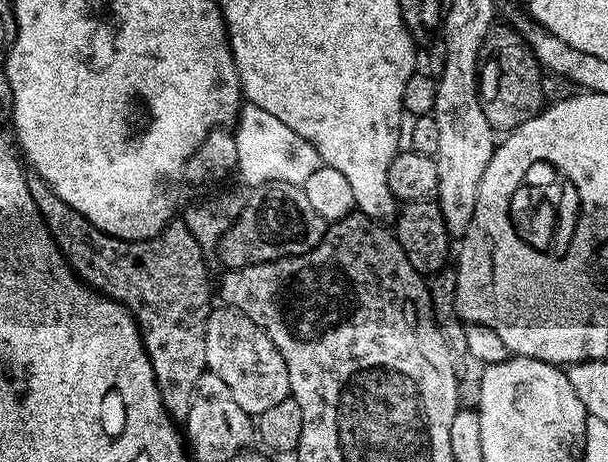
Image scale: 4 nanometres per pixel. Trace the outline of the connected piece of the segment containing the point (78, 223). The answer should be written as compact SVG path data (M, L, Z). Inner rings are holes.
M31 176L27 179L29 192L33 196L33 204L37 204L37 208L43 217L43 223L47 226L48 232L53 236L53 240L57 244L57 248L63 253L63 259L71 266L71 271L78 276L81 282L86 286L91 287L92 290L99 291L105 298L114 298L123 307L134 316L135 322L139 325L139 335L143 337L143 347L151 361L153 368L153 376L159 381L159 396L163 399L164 406L168 411L179 412L186 411L190 406L192 398L195 396L195 389L197 388L197 380L201 380L201 376L207 370L207 361L205 360L205 328L207 327L207 316L213 309L211 303L211 294L213 298L213 282L207 279L207 262L203 259L205 254L204 247L197 244L197 240L193 236L193 232L189 232L186 221L173 220L165 229L157 236L153 236L149 240L141 240L140 242L126 242L120 238L109 236L105 232L101 232L93 224L89 224L89 220L85 220L85 216L81 216L81 212L77 212L73 208L69 208L69 204L65 204L65 200L61 200L61 196L57 196L53 192L53 188L49 188L49 184L45 184L45 180L38 176Z

